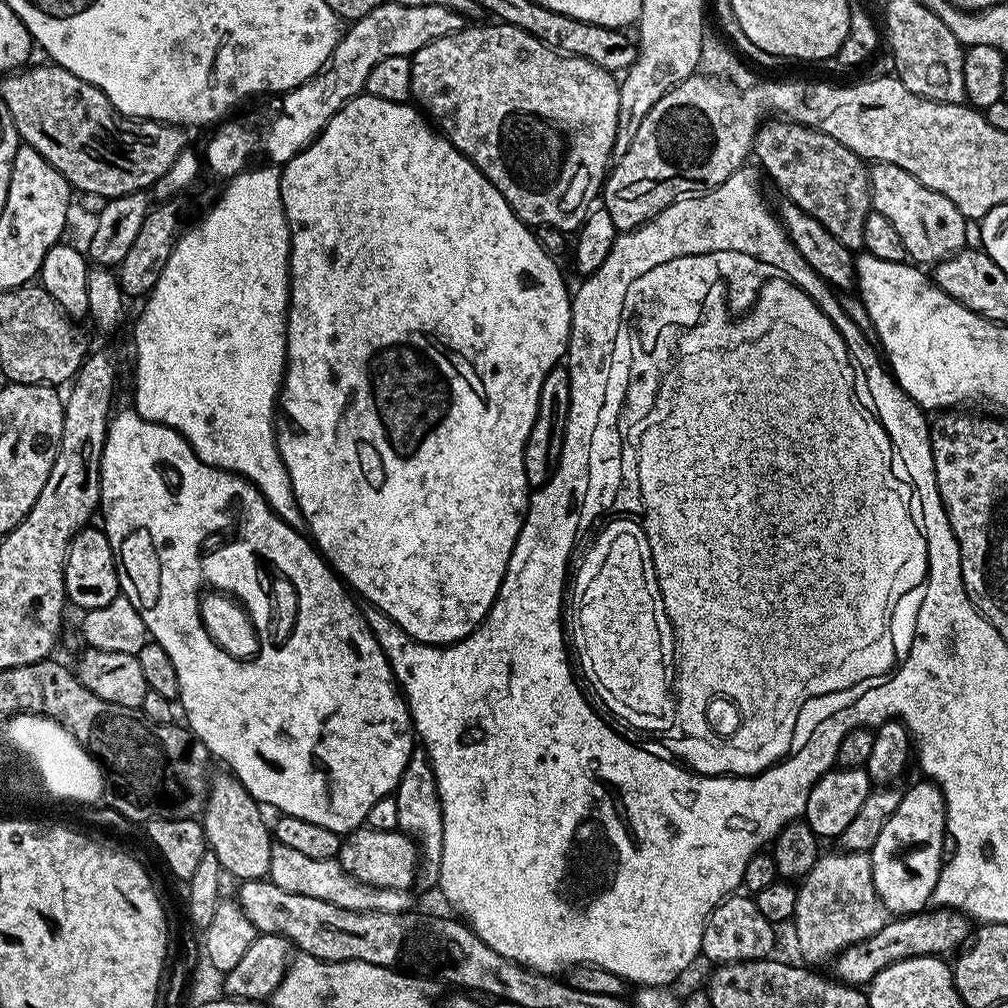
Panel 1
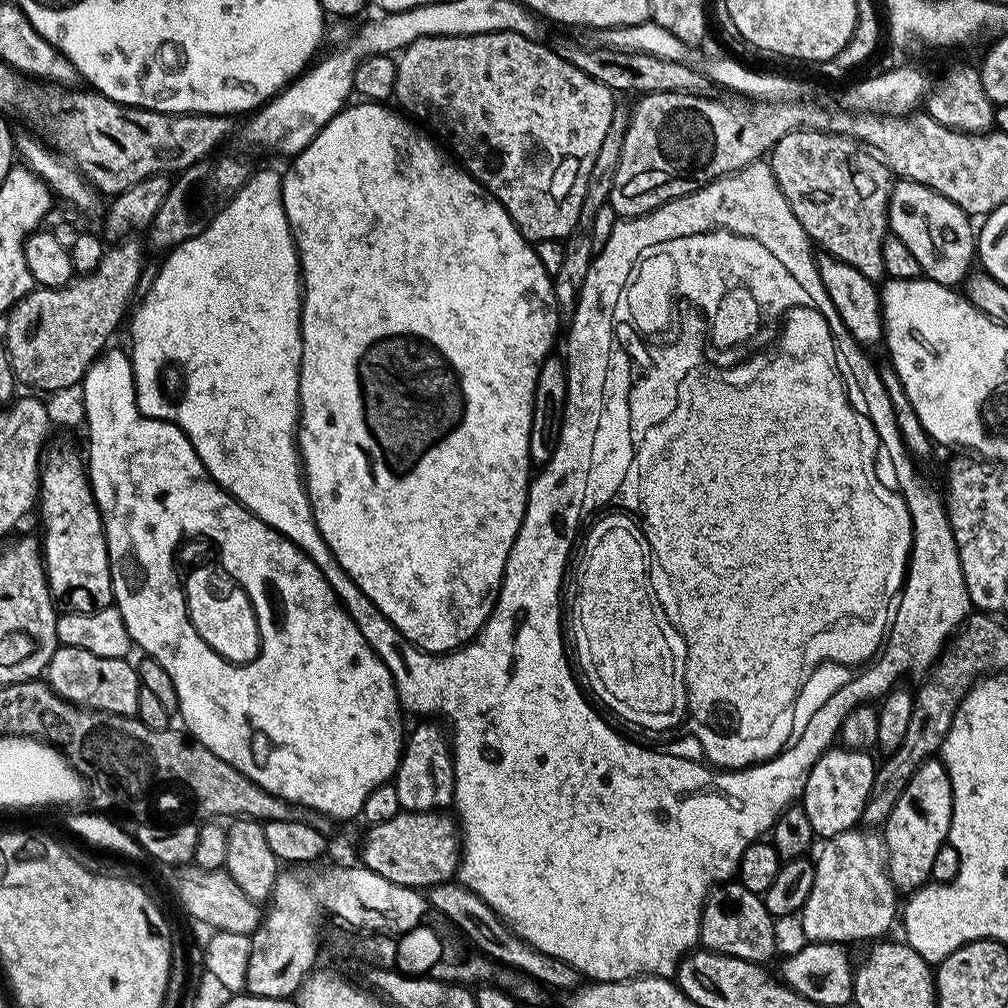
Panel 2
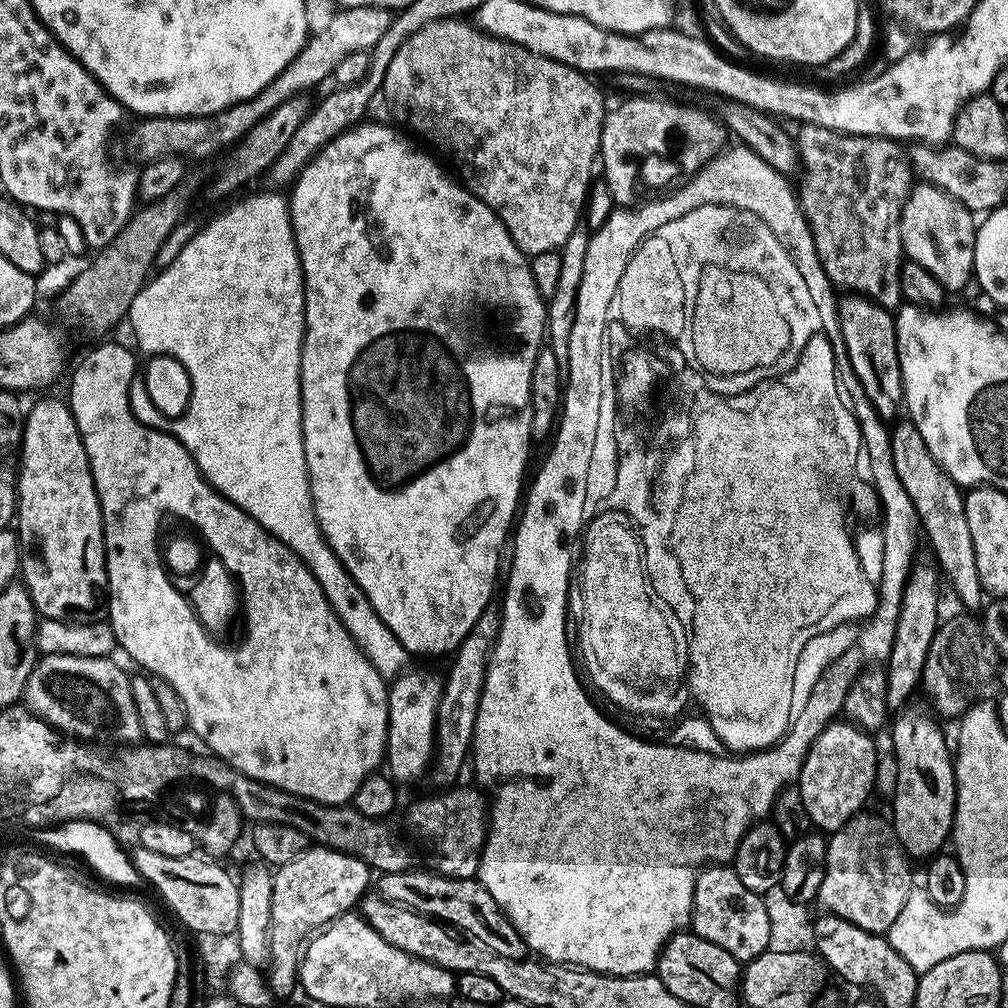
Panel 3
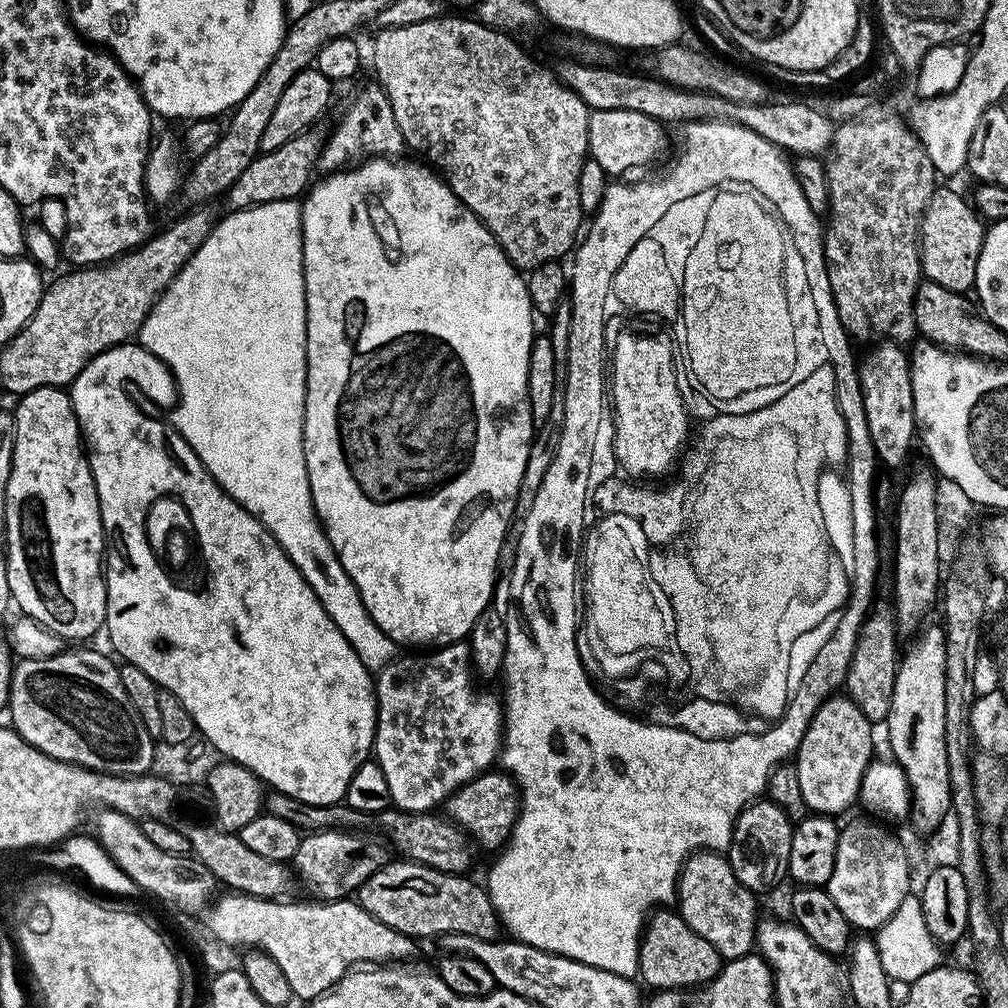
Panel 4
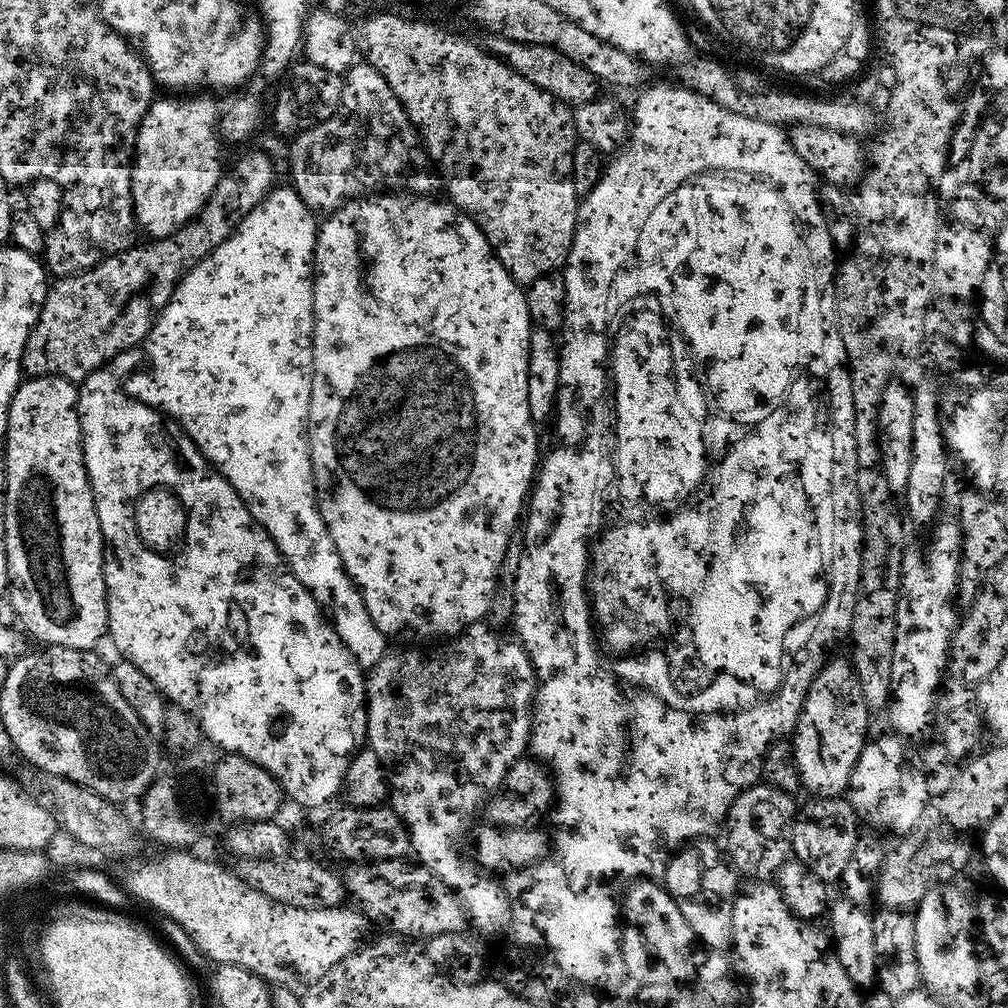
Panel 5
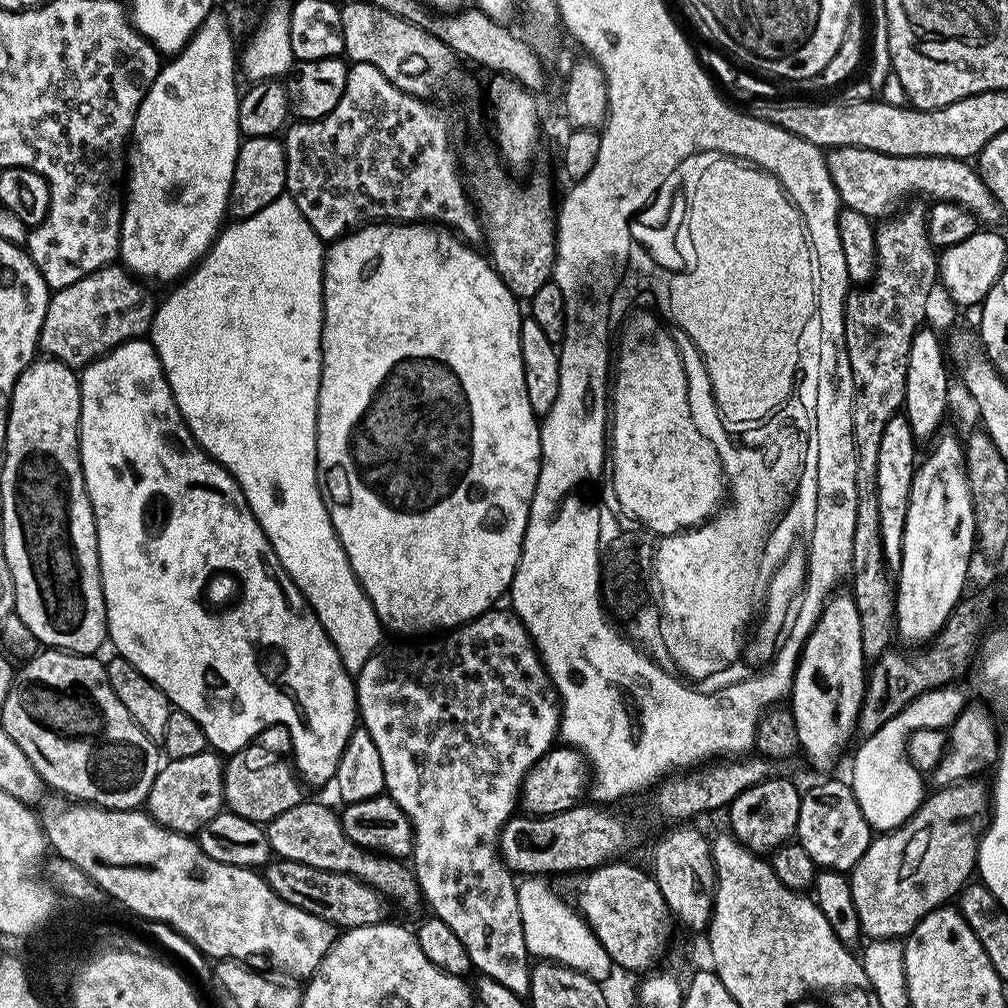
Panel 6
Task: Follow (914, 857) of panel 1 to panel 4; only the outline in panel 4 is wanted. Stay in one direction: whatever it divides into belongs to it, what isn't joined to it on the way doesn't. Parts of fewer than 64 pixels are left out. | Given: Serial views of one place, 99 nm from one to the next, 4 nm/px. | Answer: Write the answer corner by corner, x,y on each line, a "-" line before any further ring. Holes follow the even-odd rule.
925,627
915,637
916,641
903,649
894,678
894,698
890,702
890,714
886,721
888,744
892,747
891,759
899,764
905,774
911,792
910,821
917,833
937,831
944,819
949,819
952,806
950,774
946,766
946,646
943,627

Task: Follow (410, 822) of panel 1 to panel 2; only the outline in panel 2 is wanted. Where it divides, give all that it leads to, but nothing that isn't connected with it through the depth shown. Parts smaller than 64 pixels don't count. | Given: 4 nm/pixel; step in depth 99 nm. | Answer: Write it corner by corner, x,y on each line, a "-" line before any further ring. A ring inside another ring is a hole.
420,723
424,724
407,733
396,774
390,782
394,790
398,790
398,802
403,811
435,812
451,809
454,804
454,762
449,733
443,723

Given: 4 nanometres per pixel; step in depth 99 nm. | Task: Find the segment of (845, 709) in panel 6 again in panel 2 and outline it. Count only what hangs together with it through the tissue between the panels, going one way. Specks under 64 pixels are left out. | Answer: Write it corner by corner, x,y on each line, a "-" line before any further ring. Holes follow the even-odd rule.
833,746
820,755
818,762
814,762
810,778
806,778
802,803
806,810
806,818
810,818
810,826
817,837
829,838
840,835
844,831
855,829
861,823
866,798
874,786
874,774
878,767
877,761
872,761
872,758
867,752
855,752
843,746

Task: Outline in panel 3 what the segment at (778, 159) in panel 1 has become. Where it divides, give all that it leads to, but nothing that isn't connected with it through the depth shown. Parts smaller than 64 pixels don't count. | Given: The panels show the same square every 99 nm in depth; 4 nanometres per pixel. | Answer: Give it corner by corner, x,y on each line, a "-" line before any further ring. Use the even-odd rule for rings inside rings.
806,124
795,133
796,149
800,151
800,171
798,173
798,199
800,209
804,211
806,222
810,226
810,234
814,238
814,246
818,250
818,258
822,262
822,270
826,270
826,278
832,283
833,289
843,290
848,294
863,294
873,300
878,306
895,310
900,307
902,297
900,295
900,266
904,263
904,247
902,246
902,230
900,219
902,218
902,206
906,198
912,192
914,173
908,158
908,153
897,141
880,136
850,136
846,133
832,132
830,129
822,129
816,125

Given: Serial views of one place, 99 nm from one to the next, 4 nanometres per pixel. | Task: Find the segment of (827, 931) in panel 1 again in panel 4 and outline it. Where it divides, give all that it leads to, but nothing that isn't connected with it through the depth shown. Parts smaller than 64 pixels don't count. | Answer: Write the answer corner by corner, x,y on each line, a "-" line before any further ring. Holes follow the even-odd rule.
866,820
843,825
834,871
824,889
852,927
862,932
876,932
890,920
912,889
901,839
882,827
885,825

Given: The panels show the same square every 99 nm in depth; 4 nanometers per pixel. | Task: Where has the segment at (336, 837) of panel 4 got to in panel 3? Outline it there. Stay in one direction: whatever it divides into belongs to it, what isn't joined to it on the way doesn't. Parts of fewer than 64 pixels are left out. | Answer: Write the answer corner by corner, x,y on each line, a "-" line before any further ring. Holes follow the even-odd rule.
309,846
305,848
302,854
298,854
298,858
292,859
290,862
279,865
272,873
272,926
270,929
270,950
268,951
268,962
266,965
266,979
269,988
272,989
273,997
280,998
280,996
288,996
292,991
297,991
298,977
300,975
300,958
304,951
306,941
317,930
324,927
325,924
330,923
334,918
338,918
343,912
351,912
363,900
366,893
369,891
368,883
371,882
374,872
369,868
366,862
362,862
362,858
354,858
350,854
342,854
338,850
330,850
329,848
322,848
319,846

